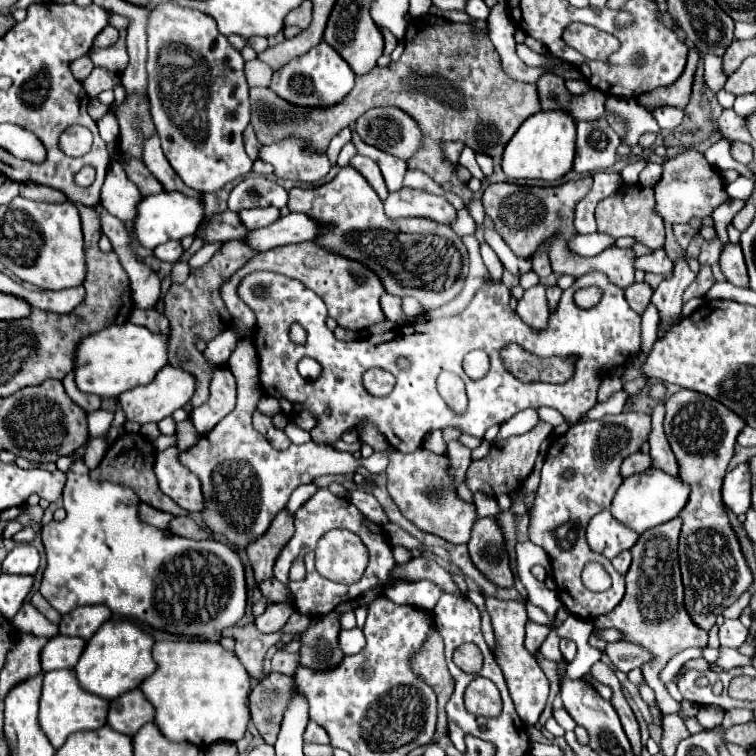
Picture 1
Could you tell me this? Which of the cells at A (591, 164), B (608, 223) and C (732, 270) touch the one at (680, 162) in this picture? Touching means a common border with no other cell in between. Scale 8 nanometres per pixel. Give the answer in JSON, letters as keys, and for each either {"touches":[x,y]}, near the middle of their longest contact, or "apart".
{"A":"apart","B":{"touches":[654,206]},"C":"apart"}

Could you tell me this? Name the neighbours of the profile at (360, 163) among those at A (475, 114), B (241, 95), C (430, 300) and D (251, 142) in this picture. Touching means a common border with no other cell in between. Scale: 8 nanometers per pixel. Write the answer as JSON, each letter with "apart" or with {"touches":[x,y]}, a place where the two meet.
{"A":"apart","B":"apart","C":{"touches":[366,181]},"D":"apart"}

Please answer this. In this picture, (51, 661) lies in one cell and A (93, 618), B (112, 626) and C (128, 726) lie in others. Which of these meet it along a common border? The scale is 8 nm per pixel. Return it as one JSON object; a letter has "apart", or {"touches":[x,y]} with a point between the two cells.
{"A":{"touches":[72,636]},"B":{"touches":[80,655]},"C":"apart"}

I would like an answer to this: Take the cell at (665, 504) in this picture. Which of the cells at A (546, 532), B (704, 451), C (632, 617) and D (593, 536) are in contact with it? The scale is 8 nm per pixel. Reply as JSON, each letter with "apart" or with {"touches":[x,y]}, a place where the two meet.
{"A":{"touches":[614,494]},"B":{"touches":[688,494]},"C":{"touches":[658,525]},"D":{"touches":[622,523]}}

